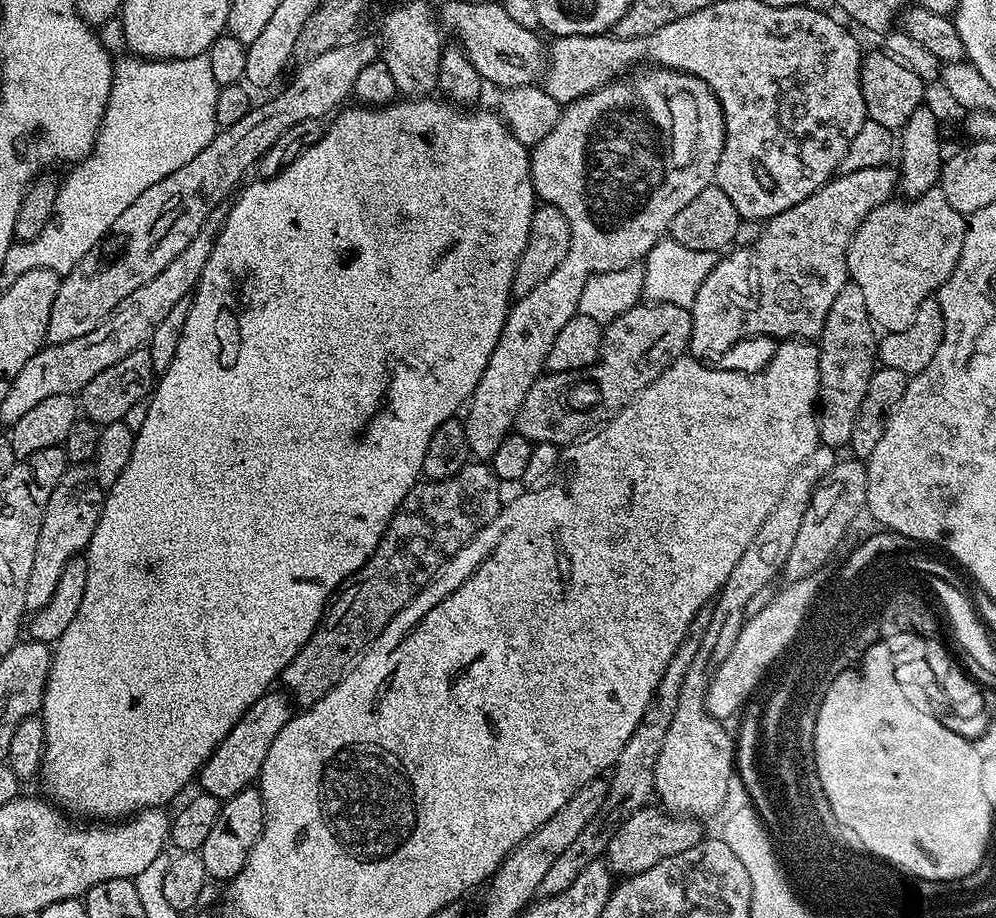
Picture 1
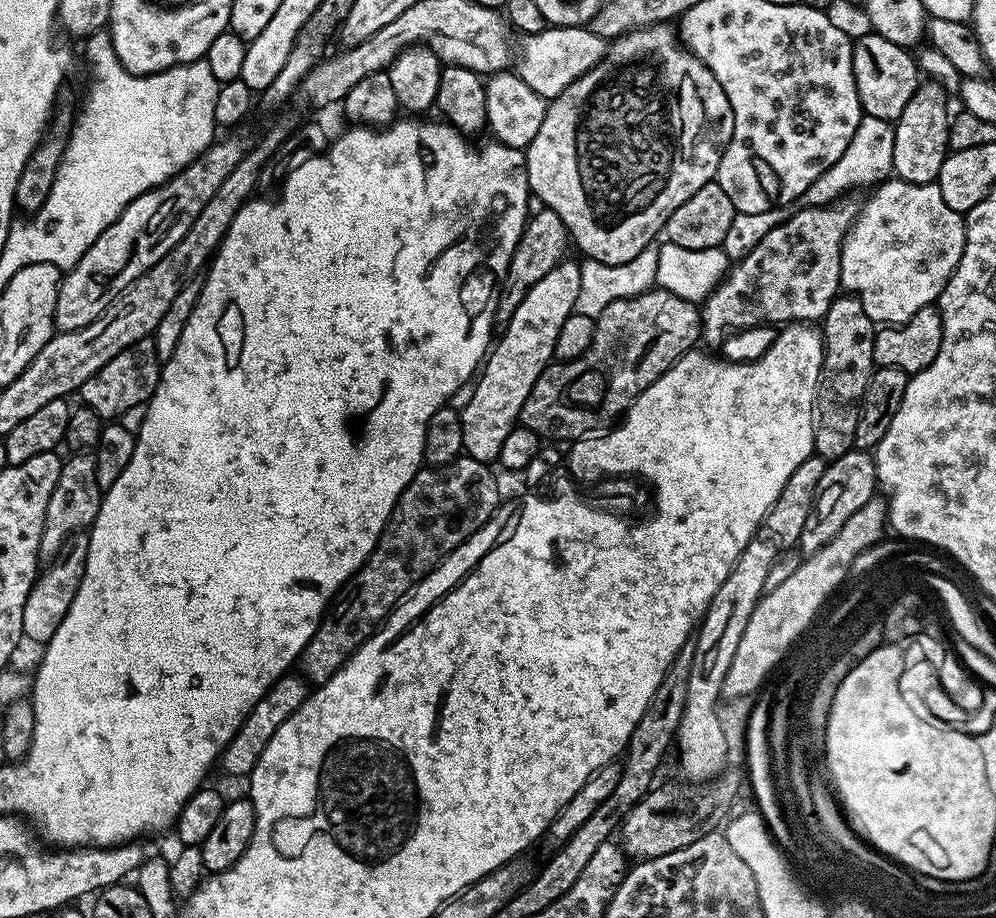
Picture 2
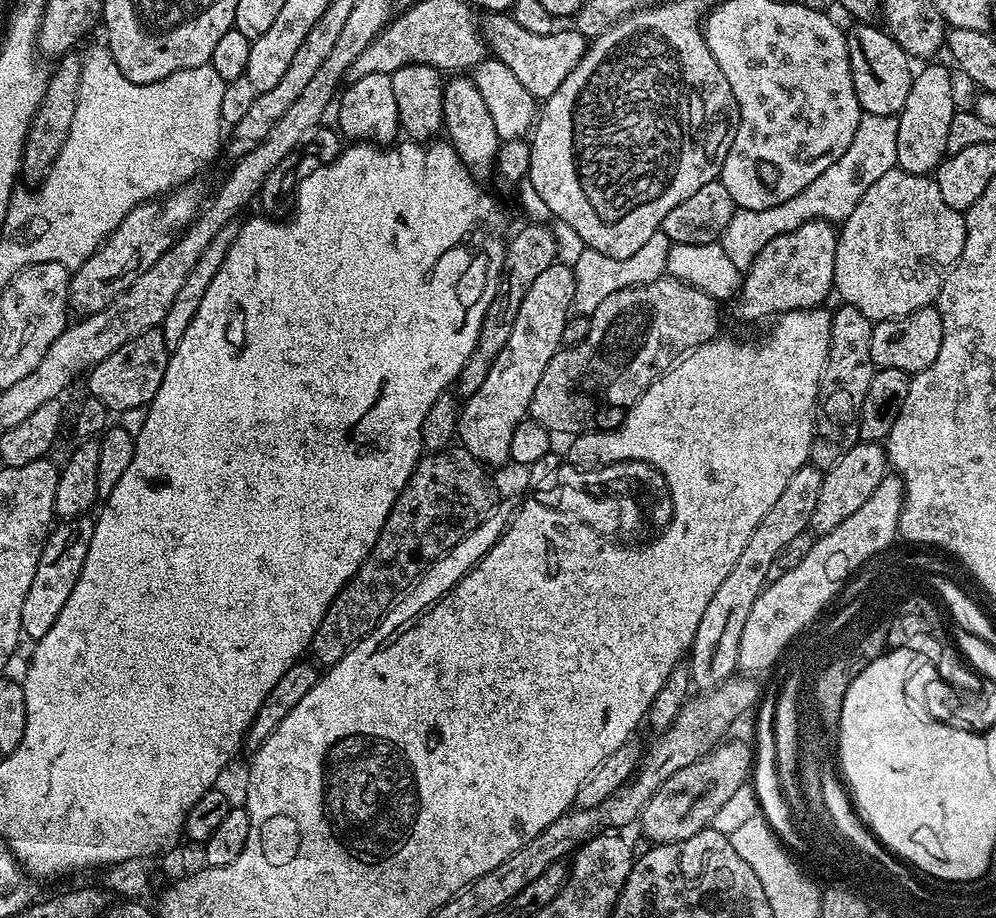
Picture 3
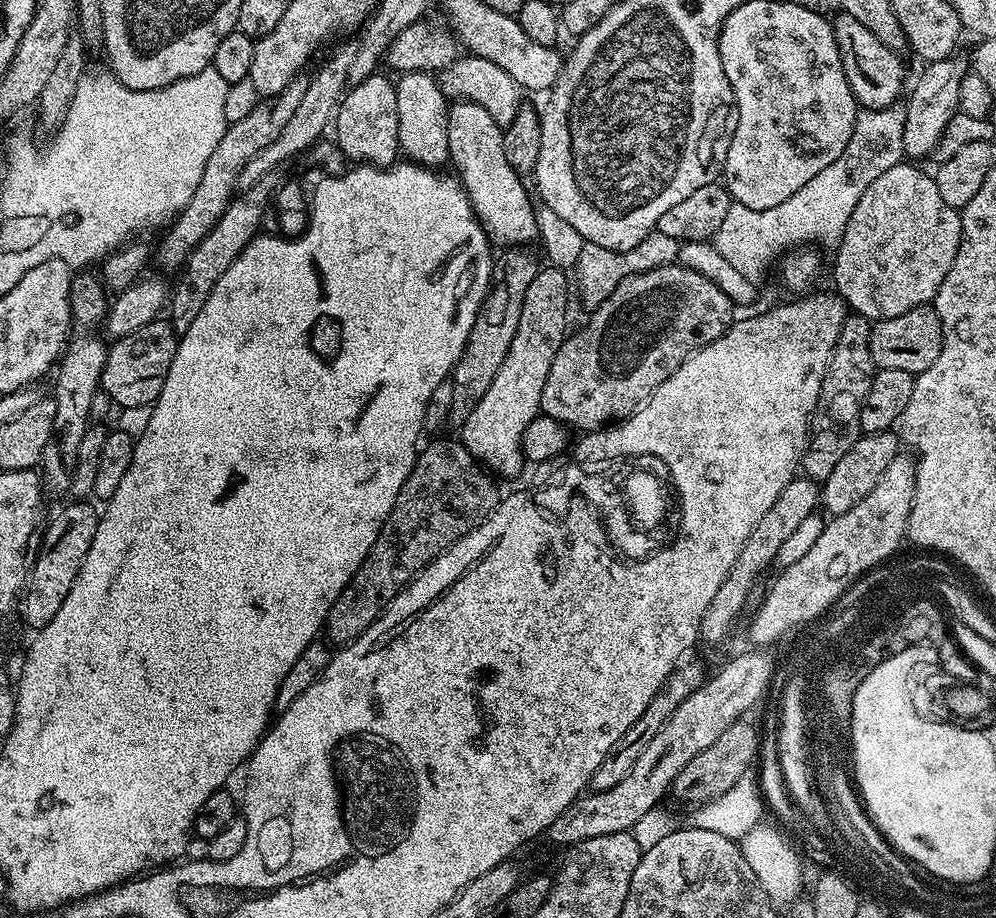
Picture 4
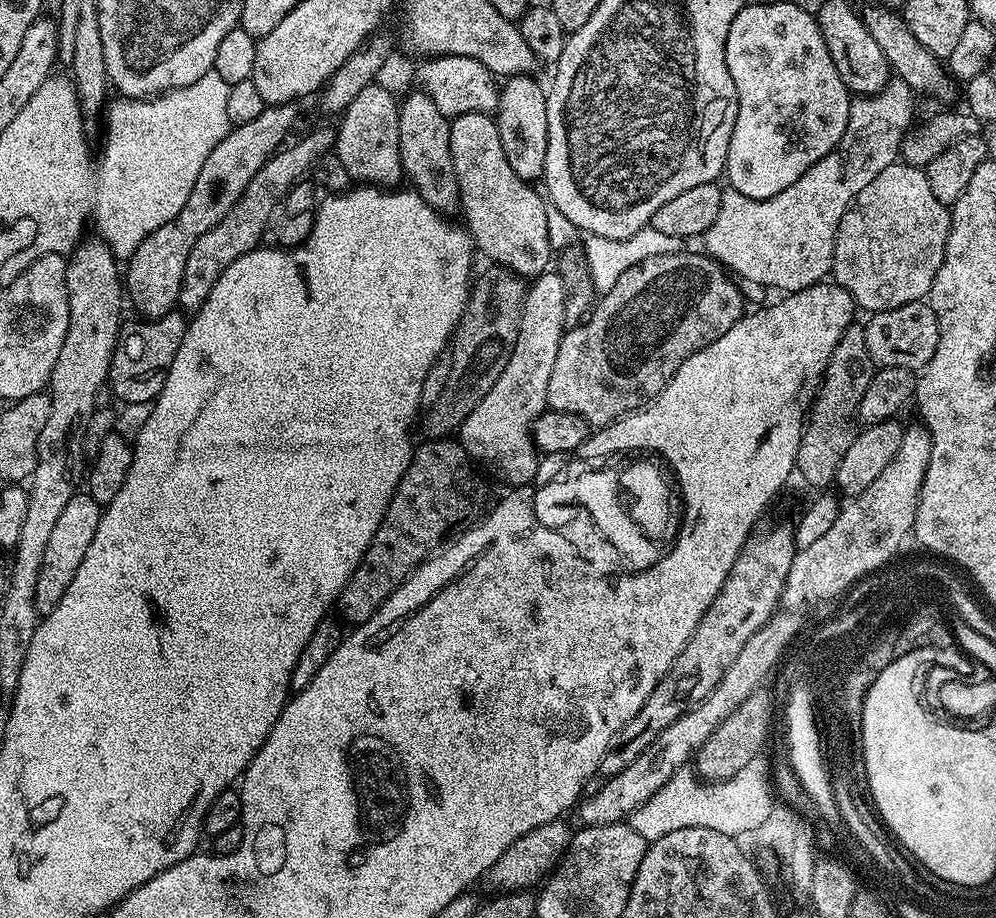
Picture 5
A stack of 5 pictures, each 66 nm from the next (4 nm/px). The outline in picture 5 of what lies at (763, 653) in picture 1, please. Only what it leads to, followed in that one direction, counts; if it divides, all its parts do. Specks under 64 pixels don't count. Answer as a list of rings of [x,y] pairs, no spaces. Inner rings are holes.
[[[922,422],[915,423],[904,428],[900,449],[887,463],[886,470],[879,474],[860,496],[849,499],[848,505],[845,503],[841,507],[834,526],[827,530],[822,538],[797,551],[796,557],[792,559],[790,574],[786,574],[782,601],[785,609],[800,610],[803,604],[816,604],[819,600],[832,600],[835,596],[843,597],[857,581],[880,572],[897,555],[900,545],[909,537],[916,521],[917,504],[920,501],[922,482],[925,480],[932,449],[928,428]]]

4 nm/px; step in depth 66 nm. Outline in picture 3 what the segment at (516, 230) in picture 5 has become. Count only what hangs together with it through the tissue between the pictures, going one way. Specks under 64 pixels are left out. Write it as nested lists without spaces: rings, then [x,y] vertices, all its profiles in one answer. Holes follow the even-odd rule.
[[[456,74],[445,83],[442,90],[442,110],[444,111],[443,131],[446,135],[447,143],[460,156],[460,161],[467,166],[469,172],[477,178],[485,178],[492,172],[492,163],[497,163],[502,152],[502,141],[498,130],[494,130],[494,118],[490,118],[490,106],[486,106],[486,101],[482,99],[482,94],[478,94],[478,86],[474,86],[471,75]]]

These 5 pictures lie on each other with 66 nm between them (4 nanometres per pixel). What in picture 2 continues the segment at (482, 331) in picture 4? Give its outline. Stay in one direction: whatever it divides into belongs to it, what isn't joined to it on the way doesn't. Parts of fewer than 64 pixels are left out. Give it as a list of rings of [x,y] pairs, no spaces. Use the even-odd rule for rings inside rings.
[[[545,207],[540,213],[529,215],[522,238],[508,263],[504,283],[500,286],[500,297],[496,303],[497,325],[503,326],[510,322],[514,310],[518,310],[518,302],[522,302],[526,294],[530,294],[530,286],[534,286],[538,278],[546,278],[550,270],[558,267],[567,248],[570,248],[568,227],[564,225],[558,213]]]

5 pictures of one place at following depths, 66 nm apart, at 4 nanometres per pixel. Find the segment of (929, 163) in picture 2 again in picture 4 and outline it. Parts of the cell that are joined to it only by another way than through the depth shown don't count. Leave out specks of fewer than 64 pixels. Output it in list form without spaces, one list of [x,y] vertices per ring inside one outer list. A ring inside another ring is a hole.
[[[957,58],[946,60],[933,60],[925,63],[924,73],[916,80],[906,96],[904,109],[906,110],[906,130],[902,130],[902,146],[904,155],[909,161],[920,162],[923,156],[931,157],[946,130],[947,123],[952,115],[958,111],[956,95],[958,86],[962,82],[966,71],[966,64]]]

